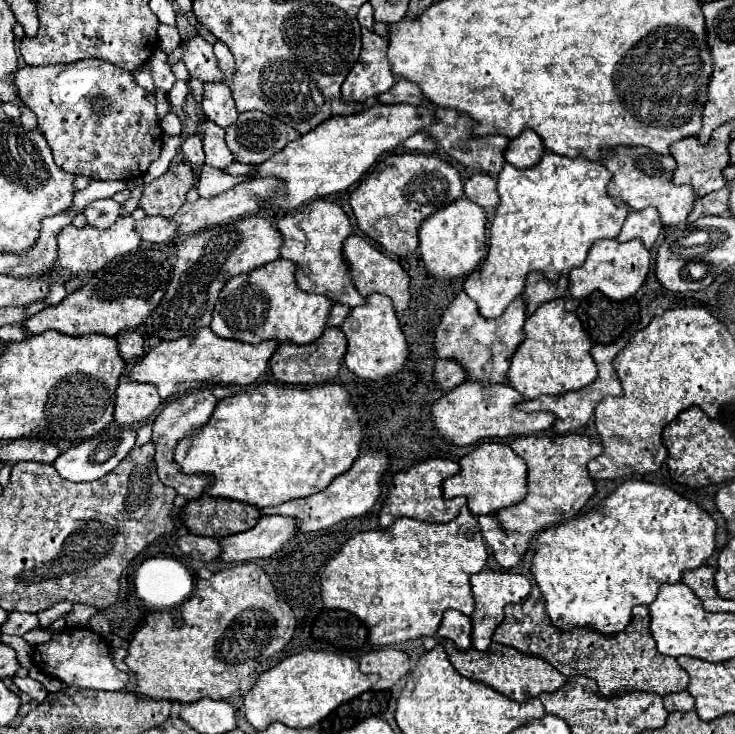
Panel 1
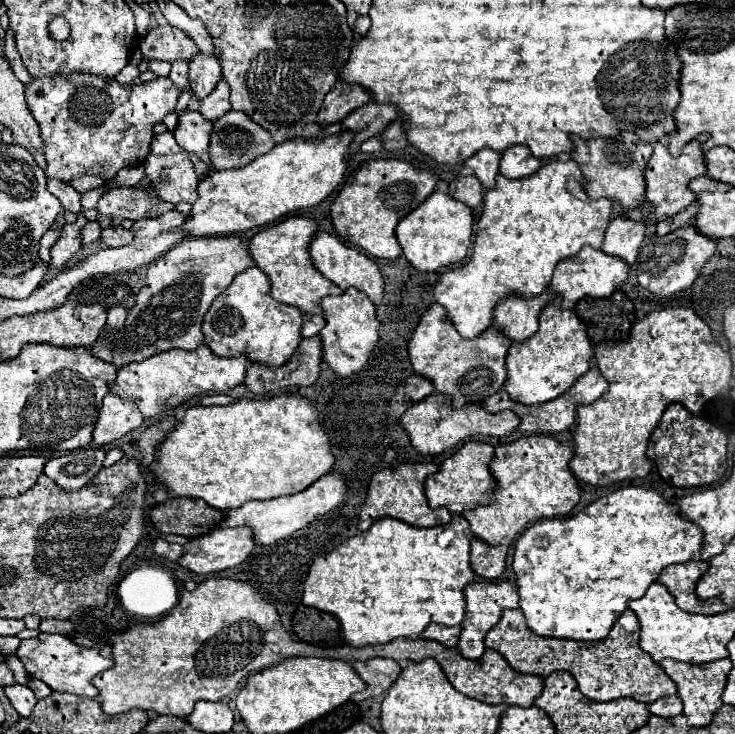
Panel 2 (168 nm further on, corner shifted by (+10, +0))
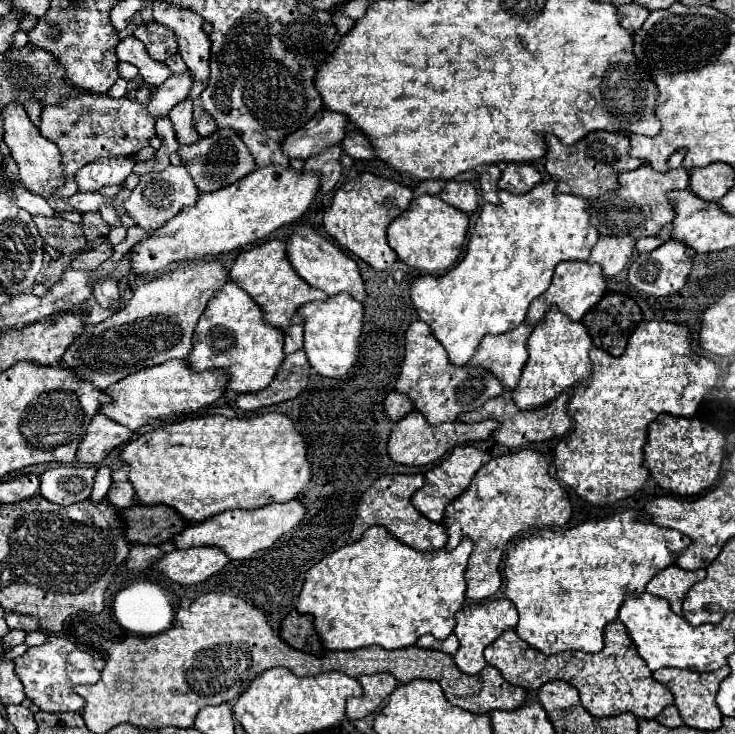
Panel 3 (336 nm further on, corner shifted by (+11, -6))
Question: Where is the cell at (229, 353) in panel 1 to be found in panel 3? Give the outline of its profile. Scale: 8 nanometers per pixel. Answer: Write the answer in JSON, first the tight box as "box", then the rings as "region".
{"box":[101,359,229,431],"region":[[[171,359],[161,365],[153,365],[147,369],[137,371],[135,375],[127,375],[125,379],[113,383],[107,393],[111,395],[111,403],[101,407],[109,419],[137,431],[145,425],[153,425],[157,421],[171,423],[179,415],[195,413],[201,407],[209,407],[219,397],[225,395],[229,377],[223,369],[209,369],[209,371],[193,371],[187,361]]]}

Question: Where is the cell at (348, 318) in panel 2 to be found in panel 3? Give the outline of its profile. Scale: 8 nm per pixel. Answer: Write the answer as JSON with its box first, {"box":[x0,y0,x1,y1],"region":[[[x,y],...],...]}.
{"box":[299,293,363,377],"region":[[[339,293],[327,301],[305,303],[299,311],[305,319],[305,353],[313,371],[323,377],[345,377],[359,357],[359,337],[363,331],[363,305],[355,301],[349,293]]]}

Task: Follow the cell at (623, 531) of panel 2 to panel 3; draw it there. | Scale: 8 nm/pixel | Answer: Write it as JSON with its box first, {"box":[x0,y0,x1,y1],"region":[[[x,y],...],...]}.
{"box":[505,509,691,653],"region":[[[639,509],[617,511],[611,517],[587,519],[573,529],[531,529],[511,541],[505,561],[507,597],[515,603],[519,621],[517,635],[541,653],[559,651],[585,651],[599,653],[603,649],[603,629],[609,621],[617,619],[625,595],[641,595],[647,583],[665,567],[675,565],[679,551],[685,551],[691,539],[675,529],[657,527],[647,523]]]}

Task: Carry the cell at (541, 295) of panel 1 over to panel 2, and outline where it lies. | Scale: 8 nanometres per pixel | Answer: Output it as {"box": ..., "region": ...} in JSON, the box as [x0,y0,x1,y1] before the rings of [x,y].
{"box":[490,291,554,343],"region":[[[548,291],[524,301],[522,297],[506,297],[494,309],[494,321],[490,327],[502,331],[512,343],[522,343],[538,331],[538,315],[552,297],[554,295]]]}

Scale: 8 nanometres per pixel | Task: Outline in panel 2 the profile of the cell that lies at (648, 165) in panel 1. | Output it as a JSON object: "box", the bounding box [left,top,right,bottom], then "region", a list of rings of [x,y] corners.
{"box":[570,133,652,207],"region":[[[620,133],[620,137],[600,137],[600,139],[578,139],[572,137],[574,151],[570,157],[580,165],[584,175],[584,189],[592,199],[606,197],[614,199],[624,207],[638,207],[644,201],[646,183],[642,171],[652,157],[652,145],[640,141],[634,133]]]}

